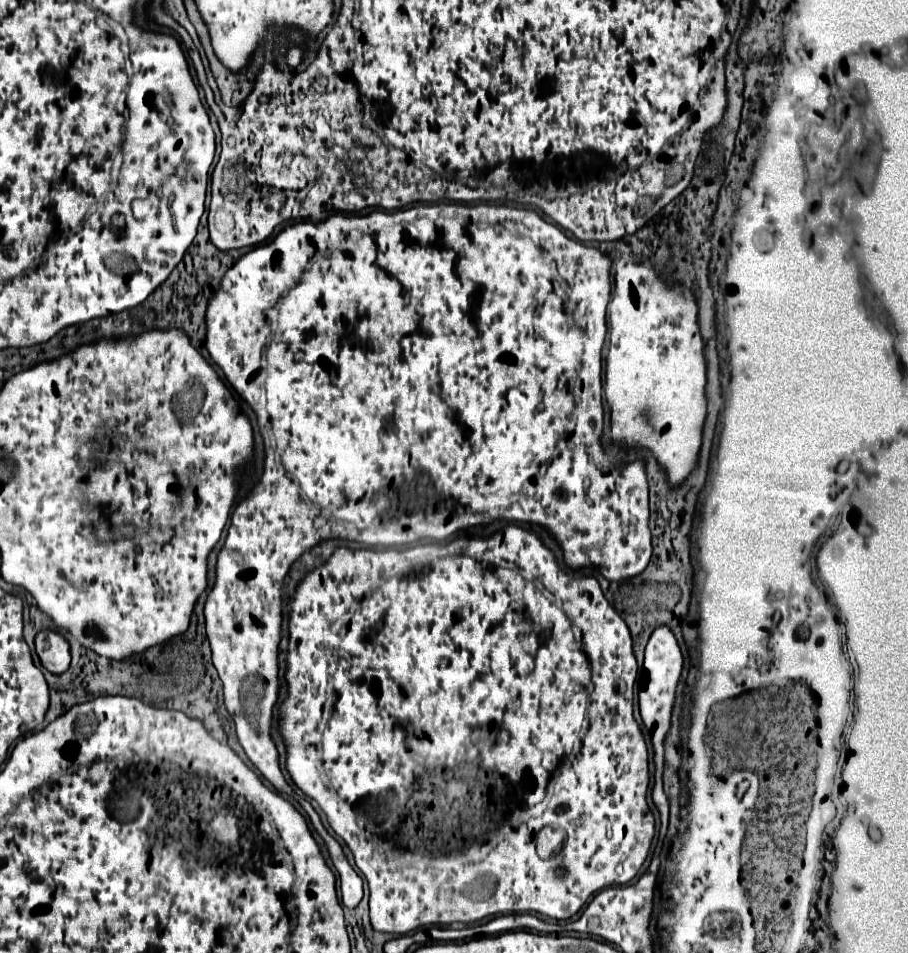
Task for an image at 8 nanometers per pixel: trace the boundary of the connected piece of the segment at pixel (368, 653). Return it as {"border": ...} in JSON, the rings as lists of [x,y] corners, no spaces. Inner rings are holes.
{"border":[[[509,525],[489,539],[459,537],[447,545],[417,545],[405,551],[395,551],[395,547],[335,549],[327,563],[313,569],[291,595],[287,663],[285,679],[289,695],[281,703],[279,723],[287,745],[287,769],[295,785],[319,803],[331,829],[351,849],[355,865],[369,885],[369,917],[375,931],[405,935],[428,925],[448,926],[455,922],[472,925],[485,917],[505,913],[539,913],[565,921],[597,891],[629,883],[647,859],[655,833],[655,819],[645,799],[649,785],[647,745],[633,719],[637,661],[629,629],[603,597],[597,579],[575,579],[565,573],[535,533]],[[547,591],[553,599],[545,597]],[[571,623],[581,629],[583,647],[577,643]],[[585,717],[589,729],[581,741],[581,751],[573,757],[573,745]],[[323,719],[325,729],[321,731],[319,725]],[[517,809],[527,811],[515,814]],[[549,823],[565,829],[567,839],[557,855],[541,859],[535,851],[535,833]]]}

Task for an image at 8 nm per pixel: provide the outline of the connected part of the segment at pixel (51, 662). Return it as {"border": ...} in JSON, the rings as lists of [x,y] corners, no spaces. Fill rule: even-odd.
{"border":[[[43,629],[35,637],[35,647],[41,663],[55,675],[65,673],[71,663],[71,653],[69,653],[69,641],[51,629]]]}

